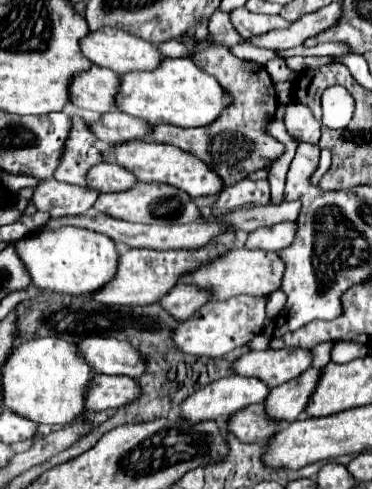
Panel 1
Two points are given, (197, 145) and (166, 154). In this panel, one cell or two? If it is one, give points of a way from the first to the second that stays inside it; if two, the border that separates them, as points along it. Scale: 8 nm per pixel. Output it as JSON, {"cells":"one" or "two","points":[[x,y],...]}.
{"cells":"two","points":[[150,139],[156,143],[175,145],[191,153],[193,156],[199,157],[212,171],[215,171],[222,178],[224,188]]}

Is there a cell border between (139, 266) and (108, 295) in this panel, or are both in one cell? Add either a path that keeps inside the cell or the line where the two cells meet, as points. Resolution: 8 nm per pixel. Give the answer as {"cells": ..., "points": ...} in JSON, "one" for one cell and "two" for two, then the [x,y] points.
{"cells":"one","points":[[142,271]]}

